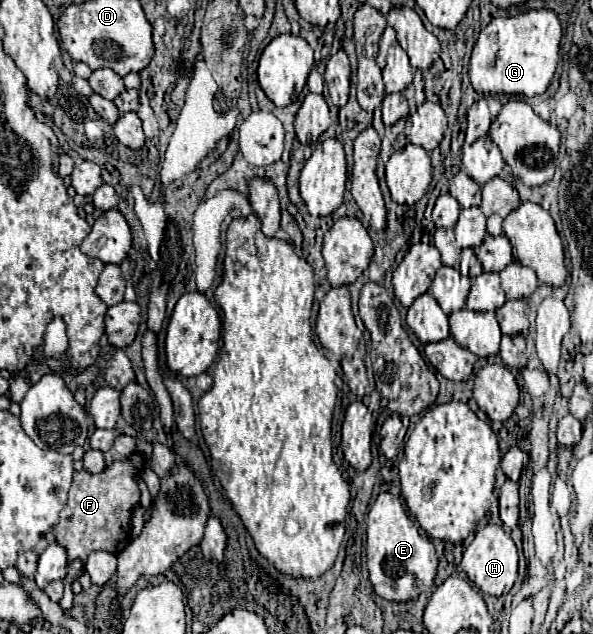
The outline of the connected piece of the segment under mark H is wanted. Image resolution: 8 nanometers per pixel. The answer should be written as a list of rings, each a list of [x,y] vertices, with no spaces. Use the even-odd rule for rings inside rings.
[[[487,525],[475,533],[473,543],[463,553],[463,571],[467,573],[469,581],[473,581],[483,593],[489,595],[503,595],[509,593],[517,581],[517,547],[499,525]]]

